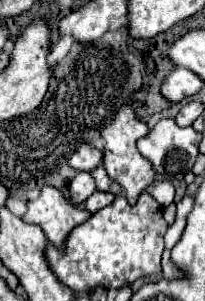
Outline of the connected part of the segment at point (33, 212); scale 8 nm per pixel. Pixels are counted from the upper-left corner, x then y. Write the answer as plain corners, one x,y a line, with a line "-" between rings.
43,186
41,196
27,204
27,214
23,216
27,224
41,226
49,242
61,252
65,250
65,242
71,230
89,218
89,210
79,210
77,206
69,204
67,198
51,186

